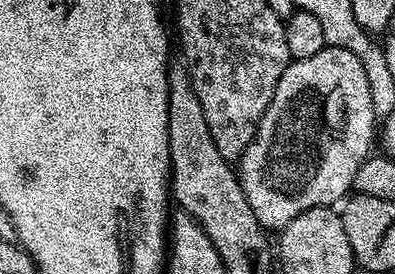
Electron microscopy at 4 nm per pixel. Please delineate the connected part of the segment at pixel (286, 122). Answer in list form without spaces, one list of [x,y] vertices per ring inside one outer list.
[[[325,46],[322,50],[318,50],[318,54],[314,54],[310,58],[292,60],[286,66],[286,70],[274,90],[274,98],[270,102],[266,114],[262,114],[262,118],[258,122],[256,133],[250,142],[250,146],[246,146],[246,150],[240,155],[238,161],[240,185],[246,194],[246,202],[250,202],[250,210],[254,210],[254,218],[258,218],[258,222],[265,230],[273,230],[272,228],[282,230],[291,220],[298,218],[298,214],[302,214],[306,210],[310,210],[311,208],[327,208],[335,205],[335,200],[337,202],[343,201],[353,191],[352,183],[354,182],[354,174],[358,174],[358,166],[362,166],[362,162],[368,159],[370,153],[373,151],[374,137],[377,135],[377,132],[378,118],[374,114],[374,102],[370,94],[370,82],[366,82],[366,70],[364,69],[363,62],[358,58],[358,54],[350,54],[350,50]]]

